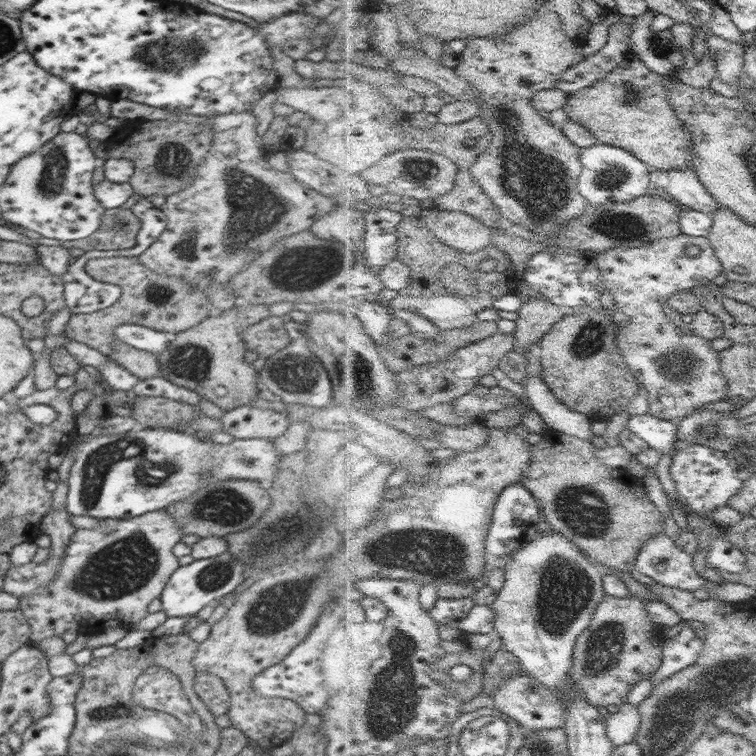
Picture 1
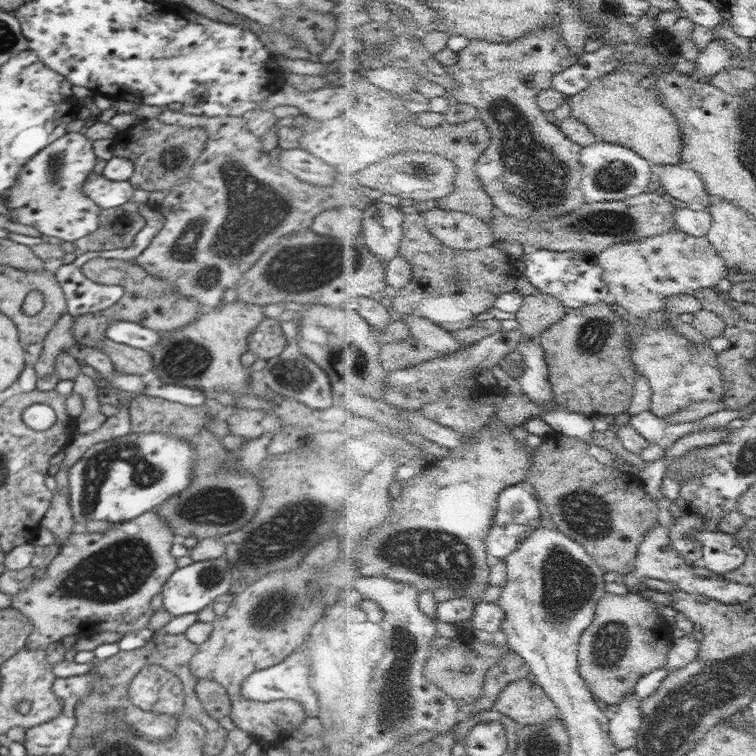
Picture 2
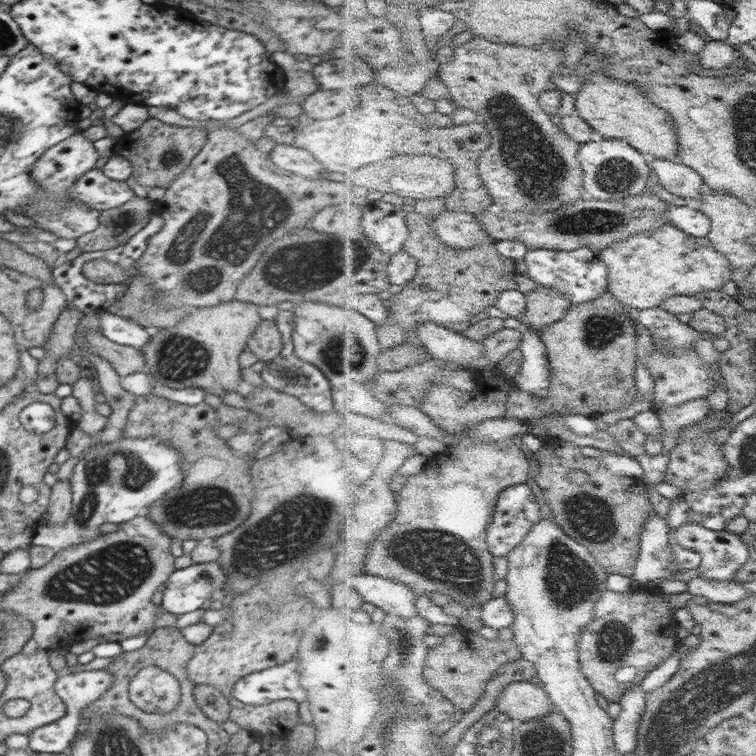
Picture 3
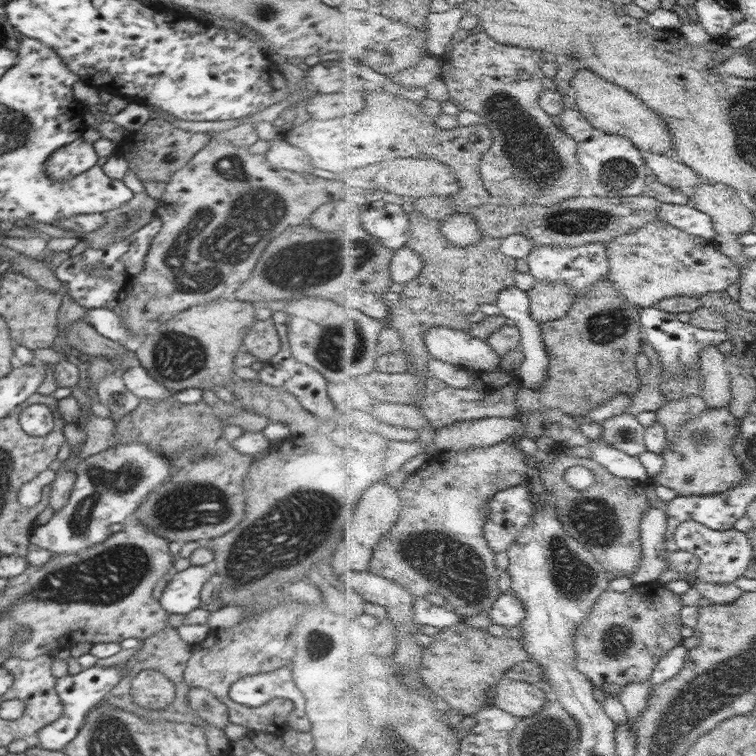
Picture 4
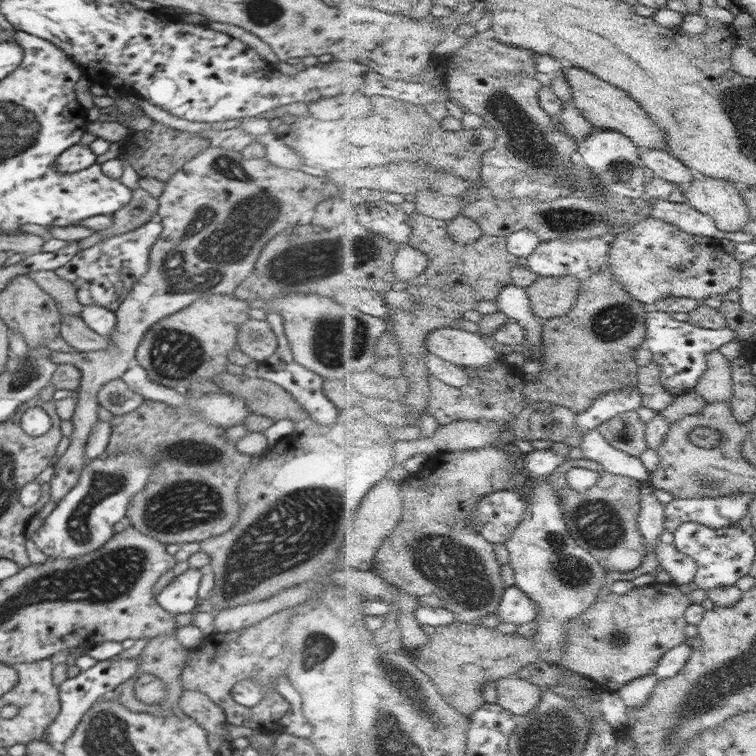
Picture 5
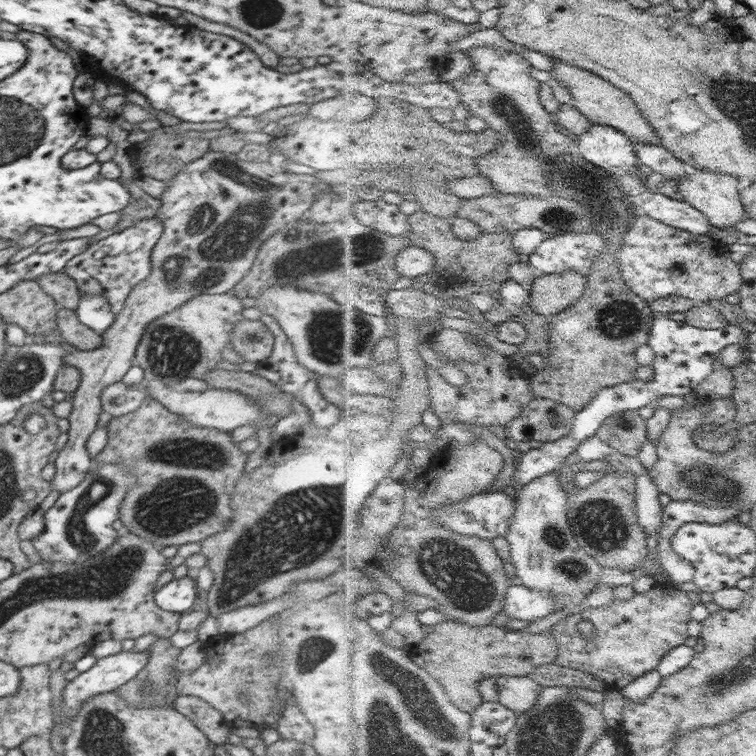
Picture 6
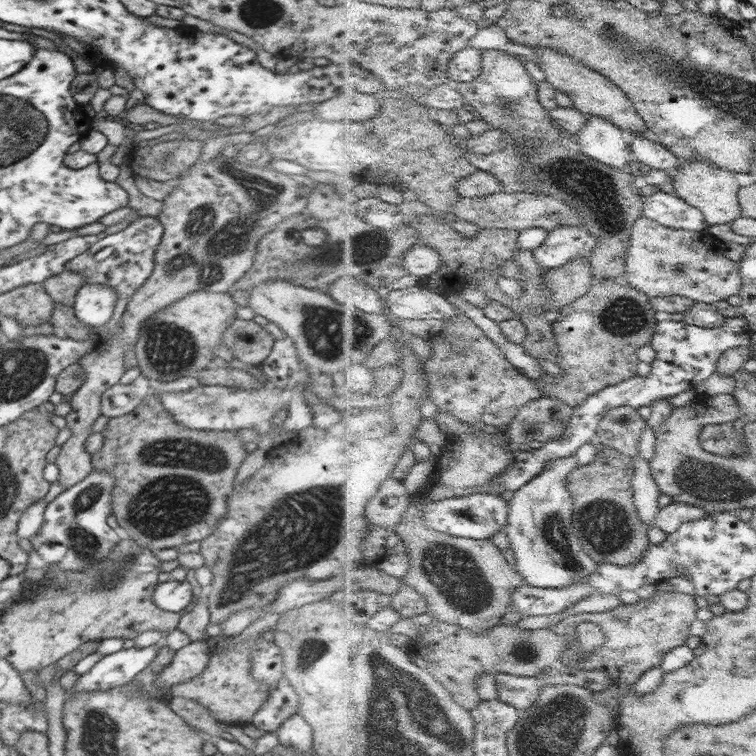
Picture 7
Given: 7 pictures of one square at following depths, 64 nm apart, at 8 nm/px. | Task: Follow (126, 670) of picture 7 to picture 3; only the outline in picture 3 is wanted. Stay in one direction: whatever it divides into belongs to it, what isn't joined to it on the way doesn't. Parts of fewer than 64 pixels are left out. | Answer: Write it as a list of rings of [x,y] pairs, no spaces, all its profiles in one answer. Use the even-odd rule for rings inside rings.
[[[86,670],[86,672],[78,672],[78,674],[59,675],[54,685],[56,694],[64,701],[65,713],[59,720],[51,724],[40,726],[32,733],[28,734],[30,738],[29,752],[44,753],[62,753],[75,740],[75,735],[82,728],[82,709],[86,709],[86,705],[91,704],[100,698],[114,681],[114,676],[107,670]]]

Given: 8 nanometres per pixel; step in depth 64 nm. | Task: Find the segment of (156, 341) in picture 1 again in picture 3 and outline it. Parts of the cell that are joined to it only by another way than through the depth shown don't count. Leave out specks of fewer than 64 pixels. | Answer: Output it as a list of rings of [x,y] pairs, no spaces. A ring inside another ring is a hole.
[[[100,309],[96,313],[100,317],[100,332],[106,338],[121,345],[142,349],[150,342],[150,334],[142,325],[134,325],[131,320]]]

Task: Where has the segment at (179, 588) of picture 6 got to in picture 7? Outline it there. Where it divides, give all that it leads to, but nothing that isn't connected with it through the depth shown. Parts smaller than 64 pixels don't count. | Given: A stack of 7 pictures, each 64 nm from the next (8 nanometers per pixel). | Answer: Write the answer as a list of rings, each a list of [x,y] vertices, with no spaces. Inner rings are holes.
[[[170,579],[164,584],[158,584],[153,593],[153,602],[162,611],[179,613],[187,608],[192,602],[193,592],[192,586],[184,580]]]

